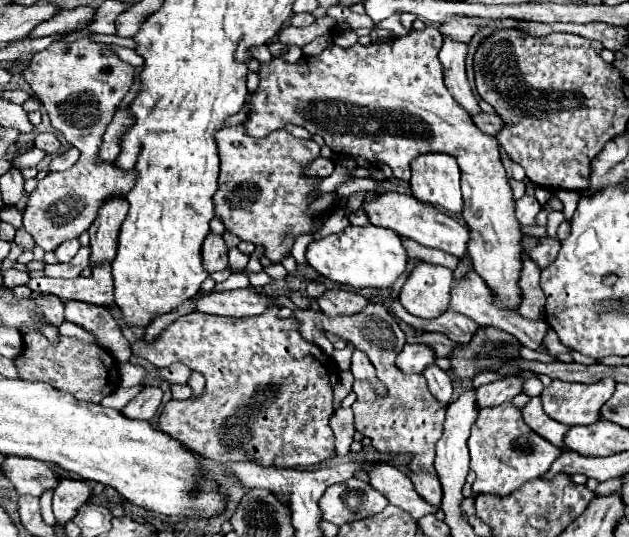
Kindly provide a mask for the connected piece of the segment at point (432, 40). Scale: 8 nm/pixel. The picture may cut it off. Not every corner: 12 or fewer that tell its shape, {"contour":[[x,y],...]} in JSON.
{"contour":[[441,32],[261,64],[243,128],[287,124],[399,180],[461,168],[467,254],[517,310],[523,232]]}

